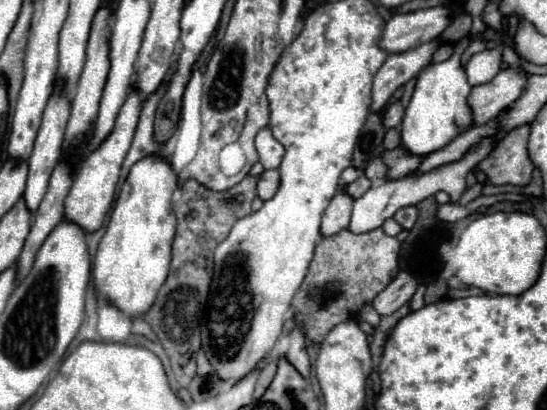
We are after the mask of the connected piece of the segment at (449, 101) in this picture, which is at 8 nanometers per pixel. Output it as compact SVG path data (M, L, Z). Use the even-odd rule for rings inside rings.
M469 37L461 39L455 44L452 59L436 65L424 67L418 75L418 83L414 89L414 95L410 99L410 105L406 107L406 115L402 119L402 147L410 155L426 157L442 147L446 147L454 137L468 131L474 123L472 109L468 105L470 85L466 81L466 73L461 65L461 52L464 52L470 44Z

